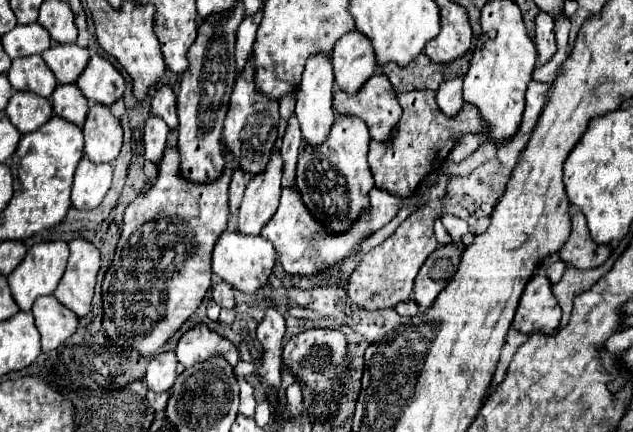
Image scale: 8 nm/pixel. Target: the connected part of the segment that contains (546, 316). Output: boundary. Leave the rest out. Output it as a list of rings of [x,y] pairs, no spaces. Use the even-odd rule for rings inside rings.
[[[539,265],[521,295],[513,327],[521,333],[531,331],[551,333],[559,325],[559,319],[561,319],[561,307],[557,305],[557,299],[551,291],[551,283],[545,275],[543,265]]]

